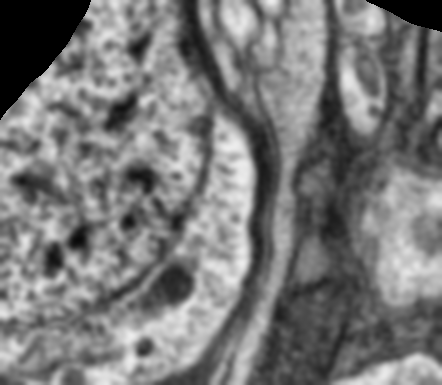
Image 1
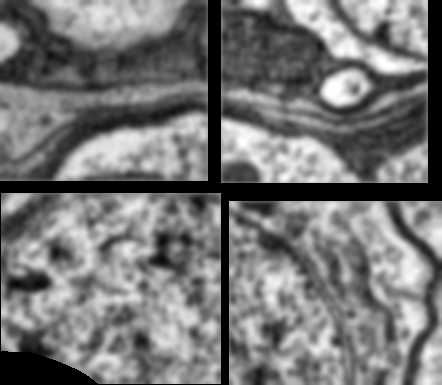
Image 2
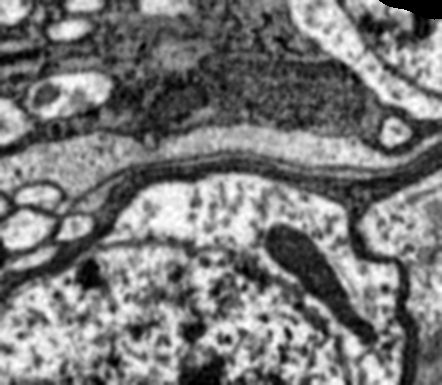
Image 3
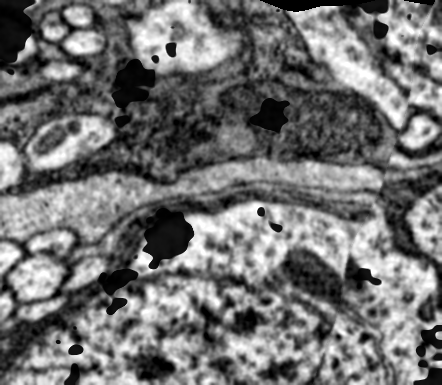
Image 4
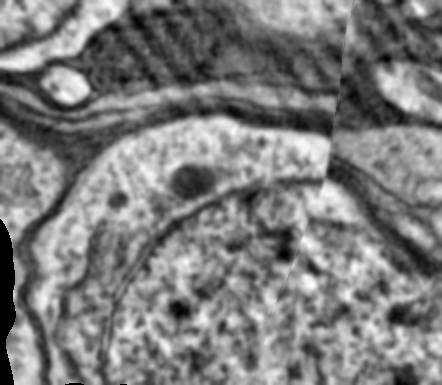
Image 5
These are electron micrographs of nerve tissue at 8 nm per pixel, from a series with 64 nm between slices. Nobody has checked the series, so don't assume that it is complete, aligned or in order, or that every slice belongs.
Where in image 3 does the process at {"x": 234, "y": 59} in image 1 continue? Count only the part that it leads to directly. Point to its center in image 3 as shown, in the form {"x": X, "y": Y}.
{"x": 73, "y": 227}

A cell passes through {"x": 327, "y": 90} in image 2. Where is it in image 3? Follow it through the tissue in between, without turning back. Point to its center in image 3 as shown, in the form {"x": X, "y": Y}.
{"x": 394, "y": 133}

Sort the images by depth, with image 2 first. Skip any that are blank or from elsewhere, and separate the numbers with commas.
2, 5, 1, 4, 3

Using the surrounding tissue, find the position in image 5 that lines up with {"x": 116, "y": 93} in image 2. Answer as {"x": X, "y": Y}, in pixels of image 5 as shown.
{"x": 294, "y": 97}

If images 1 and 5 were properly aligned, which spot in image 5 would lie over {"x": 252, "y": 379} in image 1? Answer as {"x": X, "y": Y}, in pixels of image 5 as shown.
{"x": 111, "y": 88}

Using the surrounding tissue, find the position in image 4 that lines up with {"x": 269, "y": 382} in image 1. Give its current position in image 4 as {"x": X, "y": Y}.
{"x": 363, "y": 146}

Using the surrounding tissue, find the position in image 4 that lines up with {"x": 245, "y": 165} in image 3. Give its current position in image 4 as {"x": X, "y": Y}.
{"x": 266, "y": 196}

